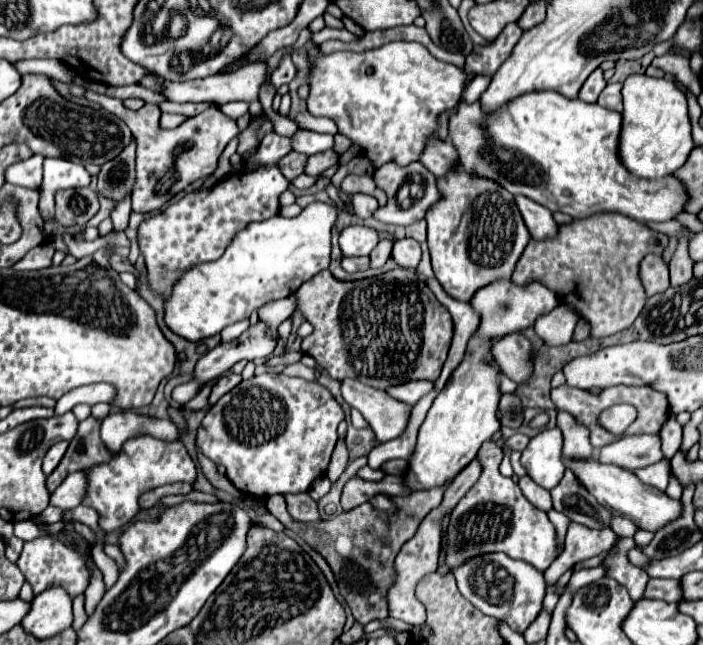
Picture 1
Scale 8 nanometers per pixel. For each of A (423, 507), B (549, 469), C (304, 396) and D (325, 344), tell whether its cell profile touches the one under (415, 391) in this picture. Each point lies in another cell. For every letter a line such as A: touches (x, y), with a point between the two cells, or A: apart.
A: apart
B: apart
C: apart
D: touches (410, 380)

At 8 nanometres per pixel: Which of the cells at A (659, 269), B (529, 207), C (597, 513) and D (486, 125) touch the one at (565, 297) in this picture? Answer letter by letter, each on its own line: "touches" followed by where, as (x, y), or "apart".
A: touches (638, 273)
B: touches (549, 238)
C: apart
D: touches (612, 212)

